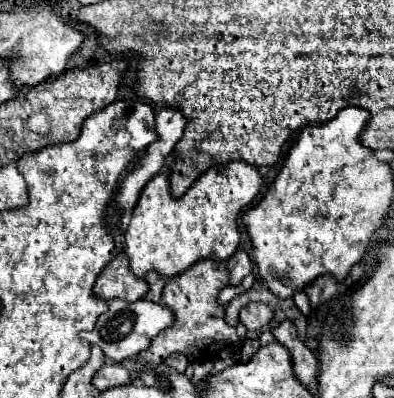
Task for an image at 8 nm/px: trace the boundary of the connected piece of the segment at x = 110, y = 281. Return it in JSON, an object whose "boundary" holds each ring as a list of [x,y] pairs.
{"boundary":[[[119,253],[109,265],[105,265],[105,269],[95,281],[93,291],[97,297],[107,301],[115,297],[137,301],[149,291],[149,283],[143,277],[137,277],[129,267],[127,255]]]}

